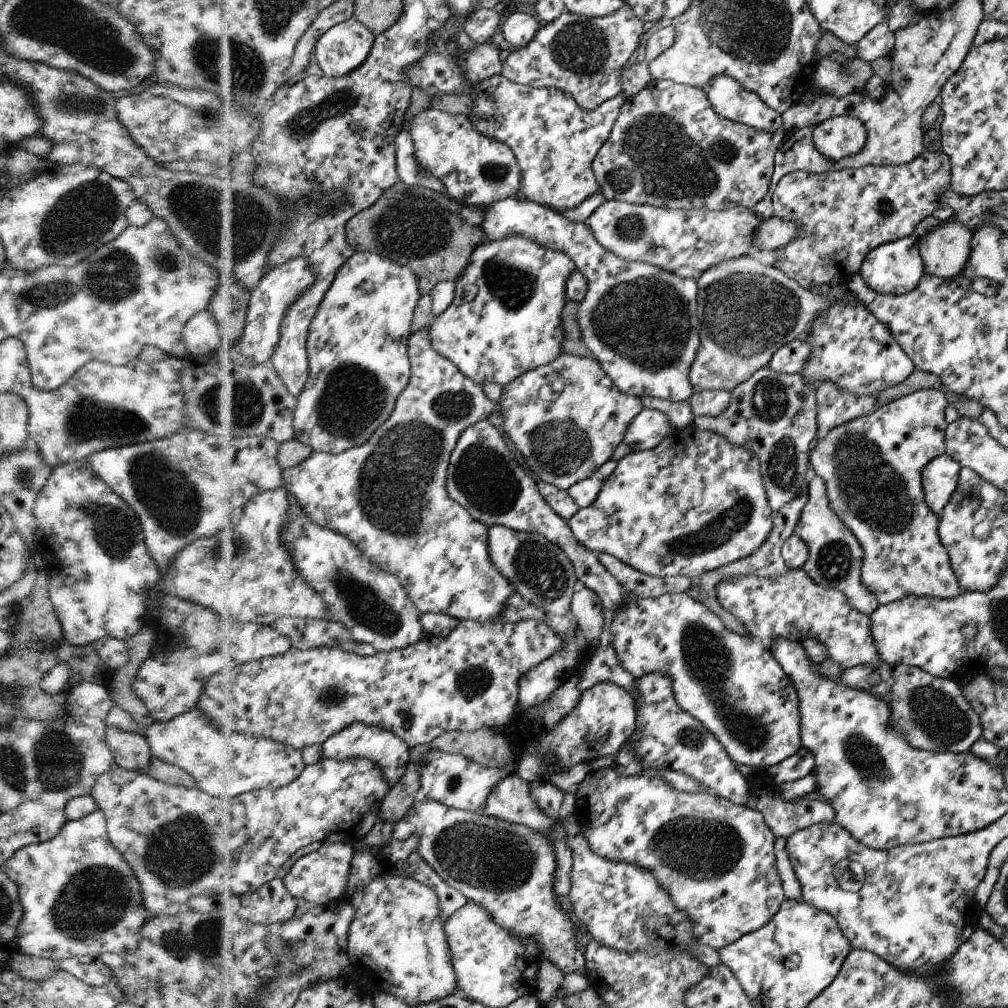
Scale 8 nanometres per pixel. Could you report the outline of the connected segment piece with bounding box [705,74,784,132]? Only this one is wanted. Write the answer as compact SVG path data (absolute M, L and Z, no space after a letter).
M722 74L715 77L705 88L708 89L713 109L722 117L752 126L756 130L776 132L782 129L782 115L762 102L758 94L746 90L737 79Z

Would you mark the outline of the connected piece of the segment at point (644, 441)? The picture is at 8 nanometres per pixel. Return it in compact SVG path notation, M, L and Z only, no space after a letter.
M643 408L629 426L625 444L632 451L649 451L664 441L673 429L664 411Z

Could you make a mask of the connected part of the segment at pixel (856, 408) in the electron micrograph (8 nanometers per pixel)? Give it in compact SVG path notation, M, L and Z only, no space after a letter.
M829 382L817 385L817 392L817 438L824 438L835 426L873 413L877 407L878 394L856 396L840 392Z

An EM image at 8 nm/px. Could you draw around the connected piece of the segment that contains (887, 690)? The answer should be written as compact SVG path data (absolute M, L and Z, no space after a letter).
M884 662L877 666L846 669L838 679L850 688L870 690L878 698L890 702L894 726L898 726L906 740L918 750L967 752L984 736L980 715L965 694L962 694L961 685L954 679L934 677L915 666L889 665Z

